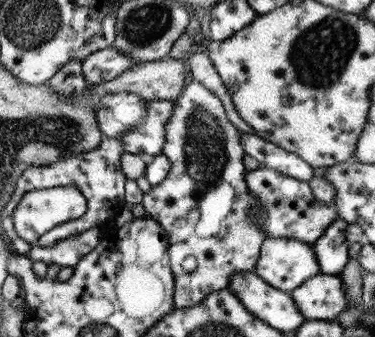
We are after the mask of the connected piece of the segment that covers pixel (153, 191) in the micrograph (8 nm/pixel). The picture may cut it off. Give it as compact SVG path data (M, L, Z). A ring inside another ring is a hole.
M198 80L186 85L164 127L162 154L170 159L172 167L166 179L143 193L142 207L150 218L162 225L168 235L168 254L175 285L173 299L177 308L200 304L210 292L228 288L230 278L234 275L256 272L261 245L267 238L266 232L260 230L260 224L256 224L256 219L262 215L262 204L250 194L246 184L246 152L241 142L241 132L227 118L223 104L224 101ZM186 257L196 257L198 268L193 274L186 273L182 268Z

